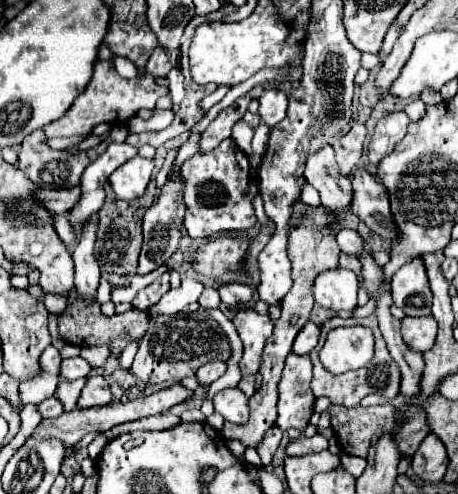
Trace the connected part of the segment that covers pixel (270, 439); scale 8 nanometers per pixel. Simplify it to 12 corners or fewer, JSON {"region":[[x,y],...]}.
{"region":[[276,424],[256,444],[262,466],[272,460],[282,432]]}

